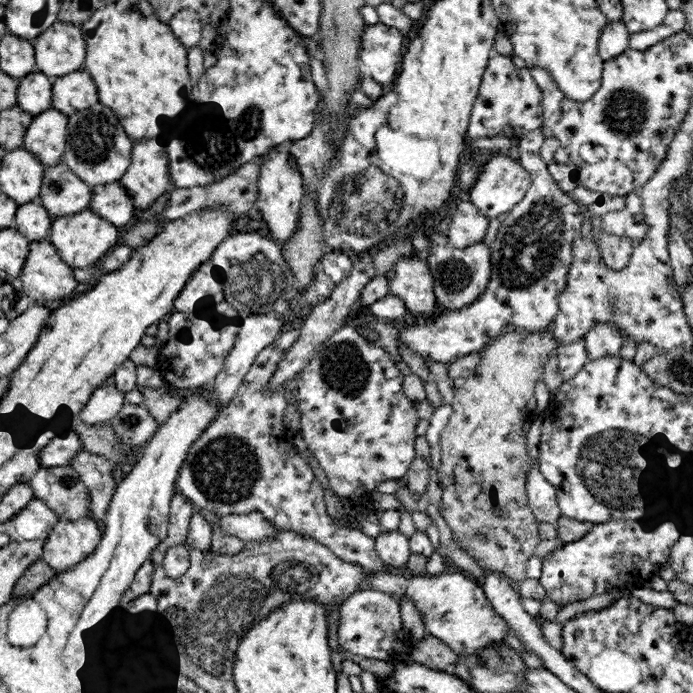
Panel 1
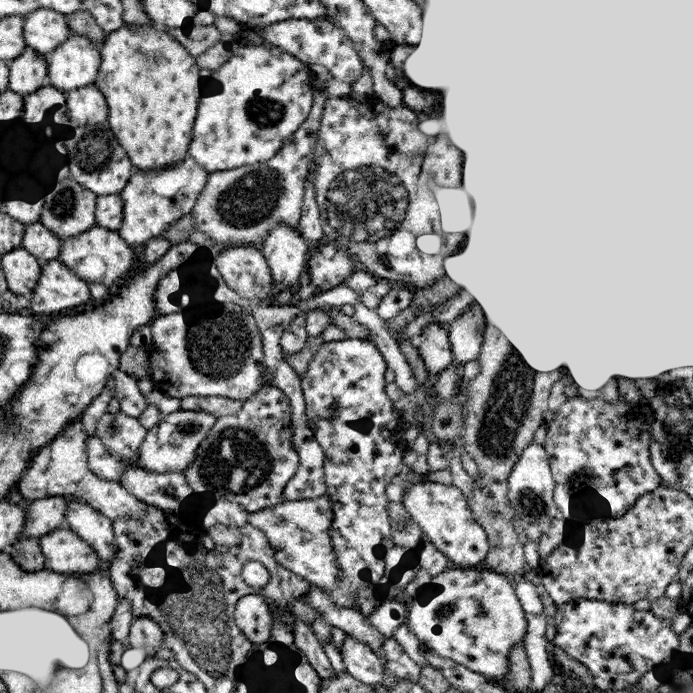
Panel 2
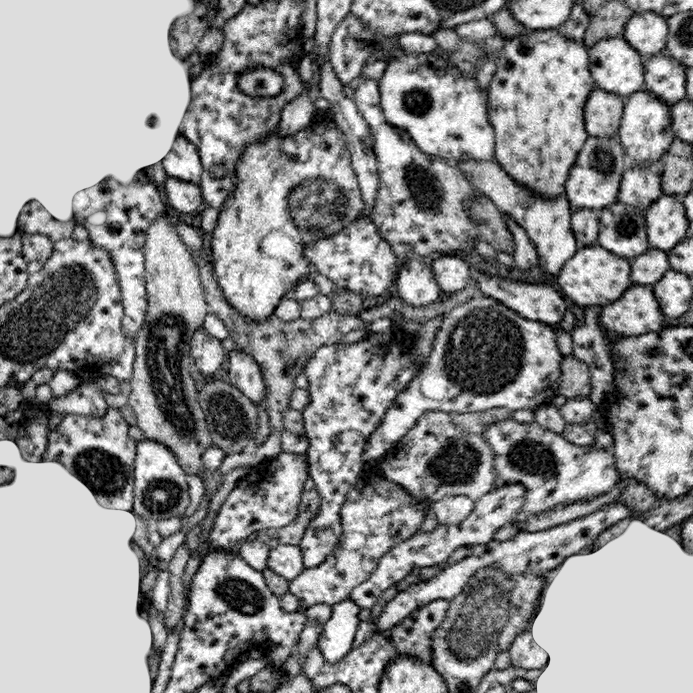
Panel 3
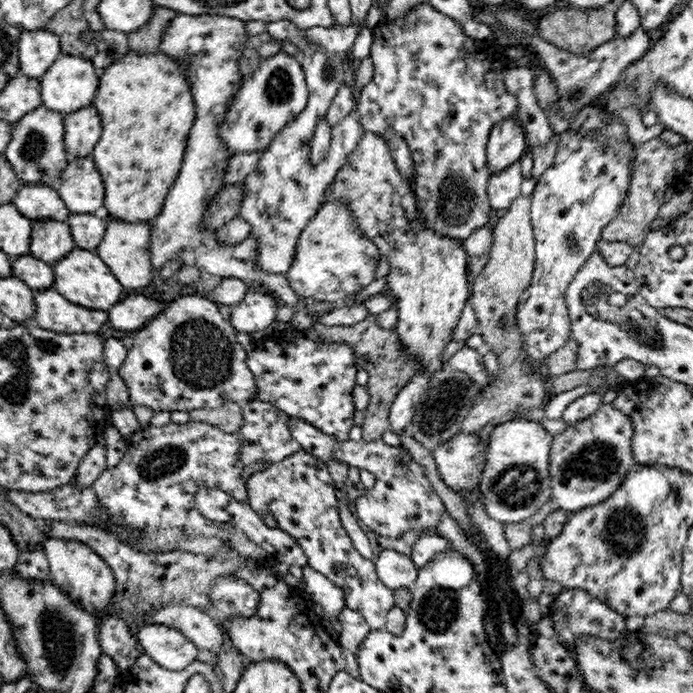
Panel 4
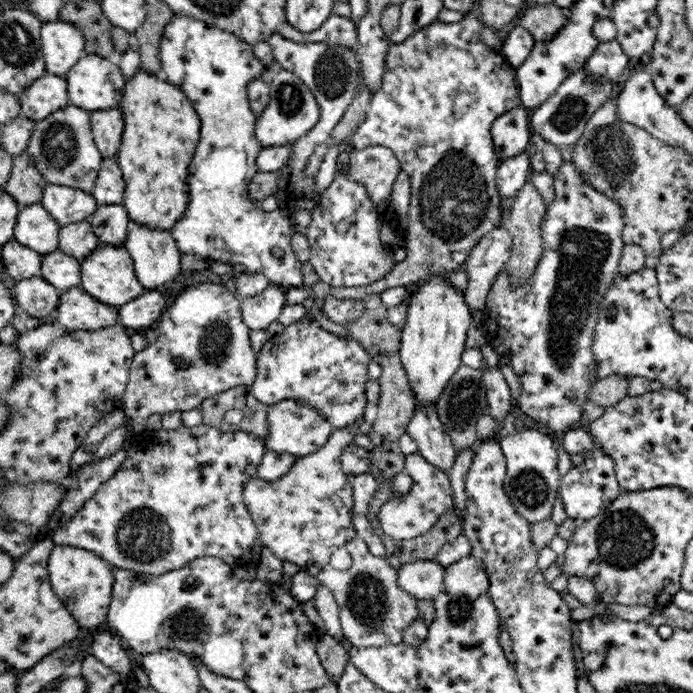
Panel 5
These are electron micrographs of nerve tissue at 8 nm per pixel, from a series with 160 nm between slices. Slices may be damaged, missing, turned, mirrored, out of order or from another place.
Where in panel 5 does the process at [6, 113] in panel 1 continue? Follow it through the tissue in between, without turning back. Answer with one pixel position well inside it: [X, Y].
[27, 185]

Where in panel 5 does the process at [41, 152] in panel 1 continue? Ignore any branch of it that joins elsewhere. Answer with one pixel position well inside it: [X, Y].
[69, 206]

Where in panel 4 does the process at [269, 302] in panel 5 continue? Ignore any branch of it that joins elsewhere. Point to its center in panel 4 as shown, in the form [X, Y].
[254, 315]

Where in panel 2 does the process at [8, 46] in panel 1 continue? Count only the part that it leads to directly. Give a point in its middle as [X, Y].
[28, 74]

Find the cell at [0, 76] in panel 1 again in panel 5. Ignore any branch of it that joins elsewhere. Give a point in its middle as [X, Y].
[16, 136]

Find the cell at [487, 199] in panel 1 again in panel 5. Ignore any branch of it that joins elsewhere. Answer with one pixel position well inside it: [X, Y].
[512, 136]

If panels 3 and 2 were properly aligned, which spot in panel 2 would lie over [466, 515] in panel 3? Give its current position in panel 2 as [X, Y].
[226, 512]

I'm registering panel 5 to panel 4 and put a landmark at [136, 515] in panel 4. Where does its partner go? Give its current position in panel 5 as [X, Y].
[134, 520]

